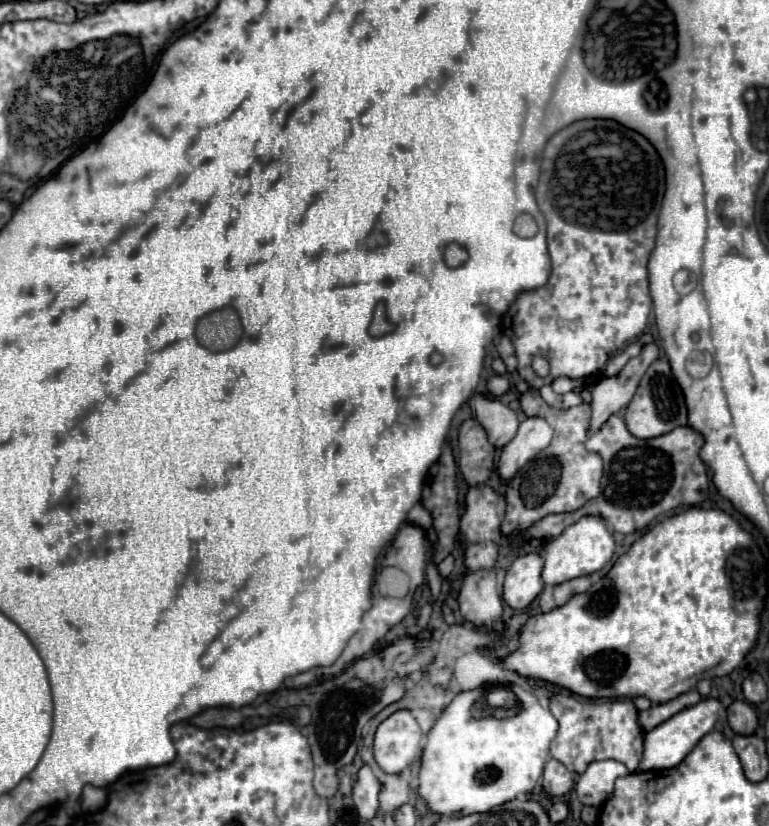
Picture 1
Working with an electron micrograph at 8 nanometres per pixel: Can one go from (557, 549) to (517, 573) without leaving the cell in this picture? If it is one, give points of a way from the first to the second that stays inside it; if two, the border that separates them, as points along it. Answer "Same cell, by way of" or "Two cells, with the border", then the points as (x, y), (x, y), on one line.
Two cells, with the border (542, 554), (544, 565), (541, 577), (543, 583), (547, 587)

